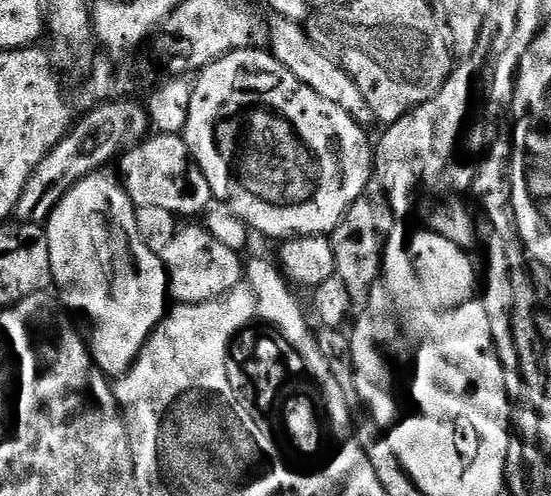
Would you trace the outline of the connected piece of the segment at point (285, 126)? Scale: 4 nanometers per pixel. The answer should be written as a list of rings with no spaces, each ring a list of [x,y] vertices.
[[[253,48],[250,50],[235,50],[218,61],[211,62],[203,70],[199,71],[192,88],[192,99],[190,100],[190,112],[184,125],[182,136],[186,140],[189,152],[195,165],[202,168],[206,180],[212,189],[212,197],[217,203],[225,202],[227,209],[236,217],[240,218],[249,231],[265,234],[268,238],[275,240],[287,240],[298,238],[305,234],[331,235],[333,228],[344,219],[344,214],[358,200],[368,183],[374,178],[374,146],[368,143],[369,131],[360,126],[342,108],[338,108],[336,102],[322,100],[314,88],[302,84],[294,72],[290,72],[267,49]]]

